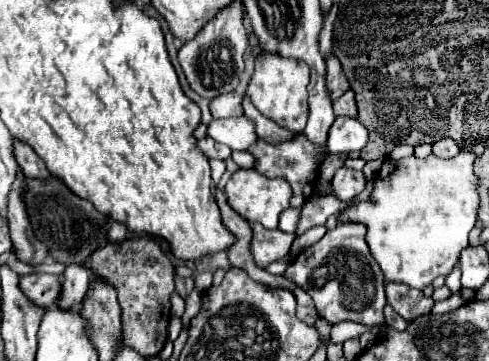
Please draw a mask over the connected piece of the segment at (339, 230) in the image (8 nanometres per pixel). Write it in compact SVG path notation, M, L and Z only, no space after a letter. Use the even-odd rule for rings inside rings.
M339 222L319 242L303 250L287 266L283 276L301 286L313 298L317 314L329 324L351 320L363 326L381 326L385 322L385 280L379 264L375 262L375 258L371 258L363 224Z

